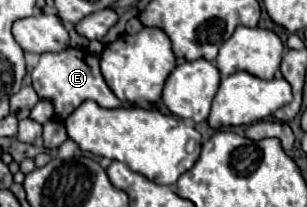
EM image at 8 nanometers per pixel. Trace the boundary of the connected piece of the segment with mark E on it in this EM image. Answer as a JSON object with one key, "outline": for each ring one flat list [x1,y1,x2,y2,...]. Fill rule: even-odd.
{"outline":[[65,49,61,53,45,53,41,55,37,67,31,73,33,77,33,89,37,91,39,99,53,103,53,119,65,121,83,101,93,99,105,109,117,109,117,107,135,107,133,103,119,101,113,91,107,87,101,69,99,69,99,57,89,55,85,57,83,49]]}

